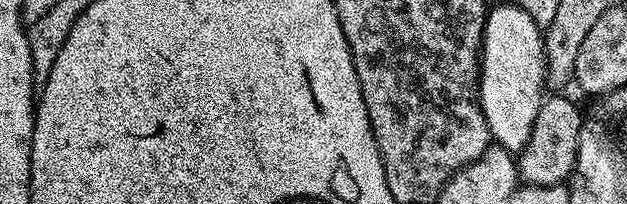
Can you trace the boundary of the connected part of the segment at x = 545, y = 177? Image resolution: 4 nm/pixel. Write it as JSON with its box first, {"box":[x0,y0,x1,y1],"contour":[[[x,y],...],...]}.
{"box":[517,94,583,186],"contour":[[[565,94],[553,95],[550,95],[542,103],[539,118],[533,127],[532,138],[517,160],[517,170],[520,179],[525,184],[534,184],[535,186],[565,184],[572,177],[573,167],[577,165],[579,134],[583,127],[583,115],[581,116],[575,101],[561,96]]]}

